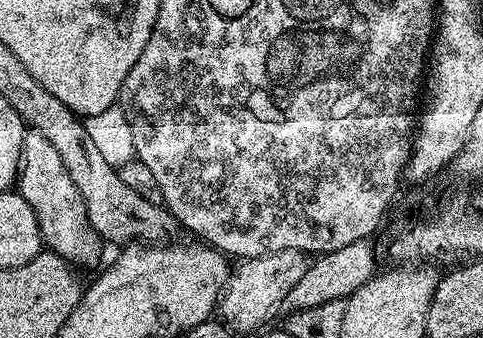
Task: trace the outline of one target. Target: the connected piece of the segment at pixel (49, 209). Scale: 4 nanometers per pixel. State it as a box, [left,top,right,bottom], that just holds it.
[18,130,102,266]

